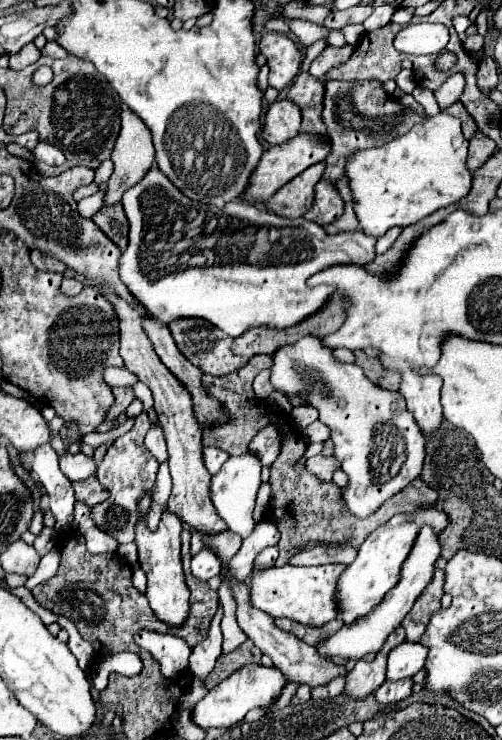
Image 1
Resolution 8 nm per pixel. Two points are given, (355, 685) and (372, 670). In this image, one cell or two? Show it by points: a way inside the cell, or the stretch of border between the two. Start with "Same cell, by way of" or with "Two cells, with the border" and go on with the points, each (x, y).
Same cell, by way of (367, 683)

